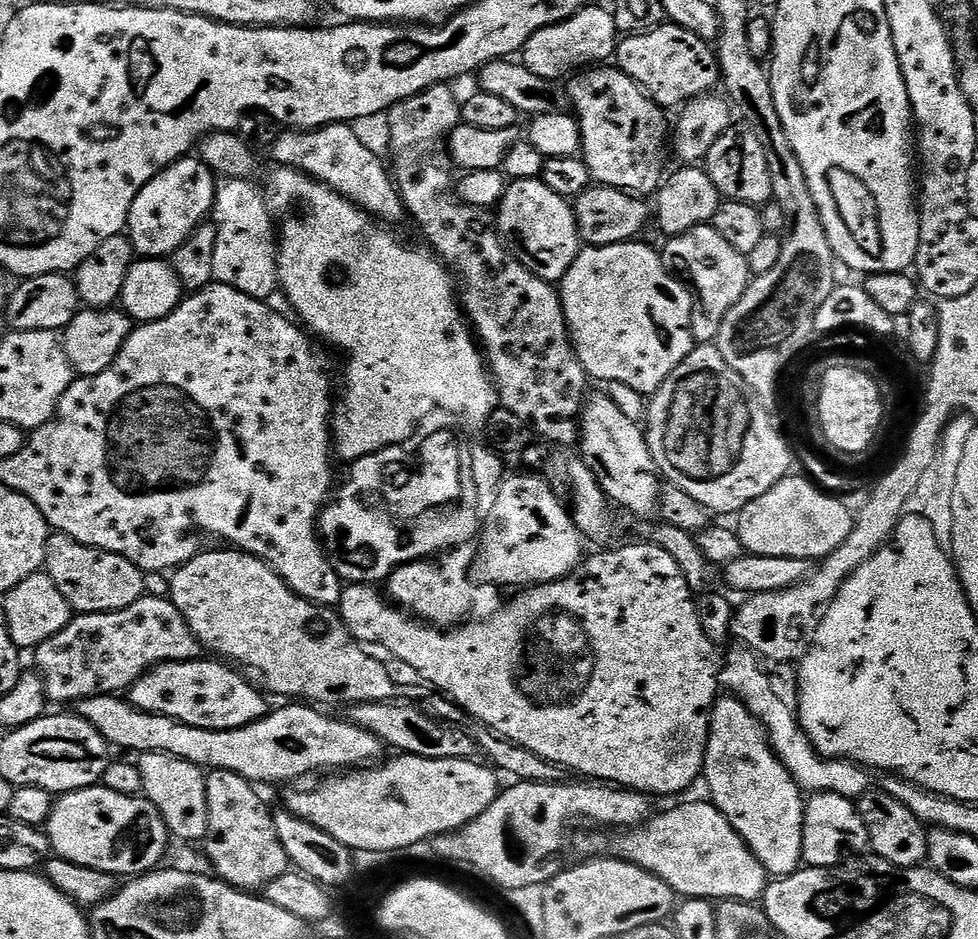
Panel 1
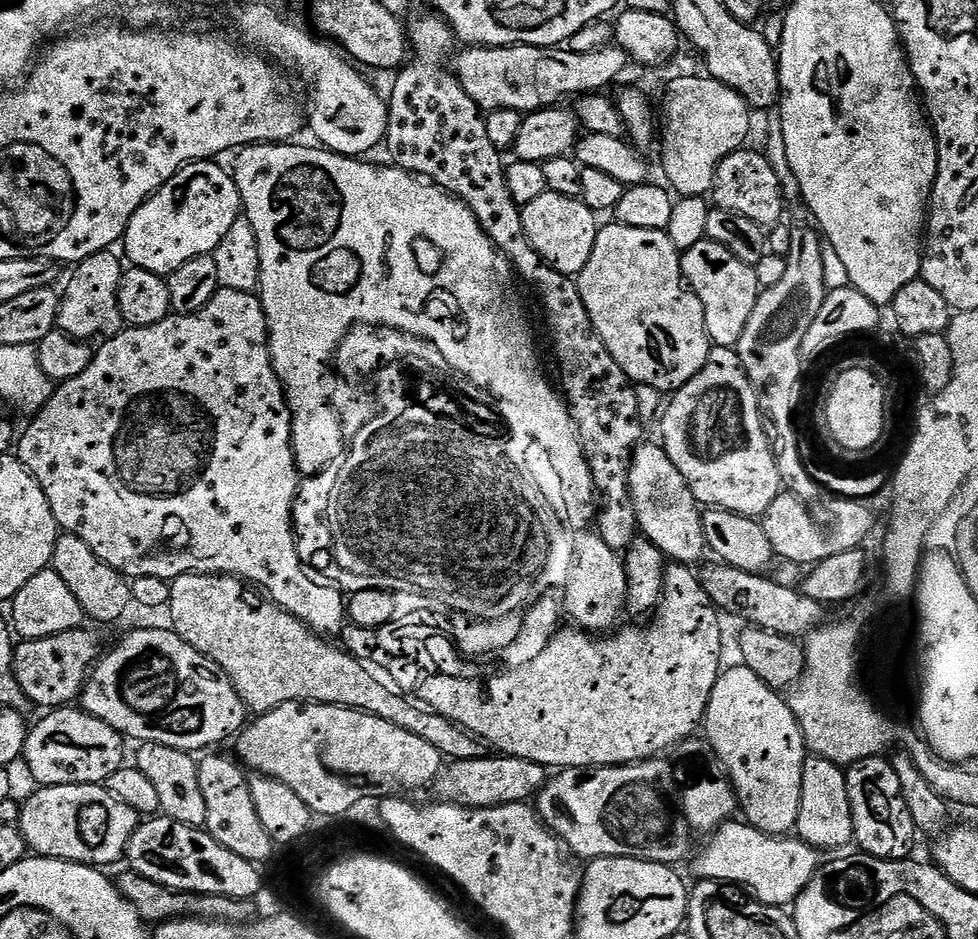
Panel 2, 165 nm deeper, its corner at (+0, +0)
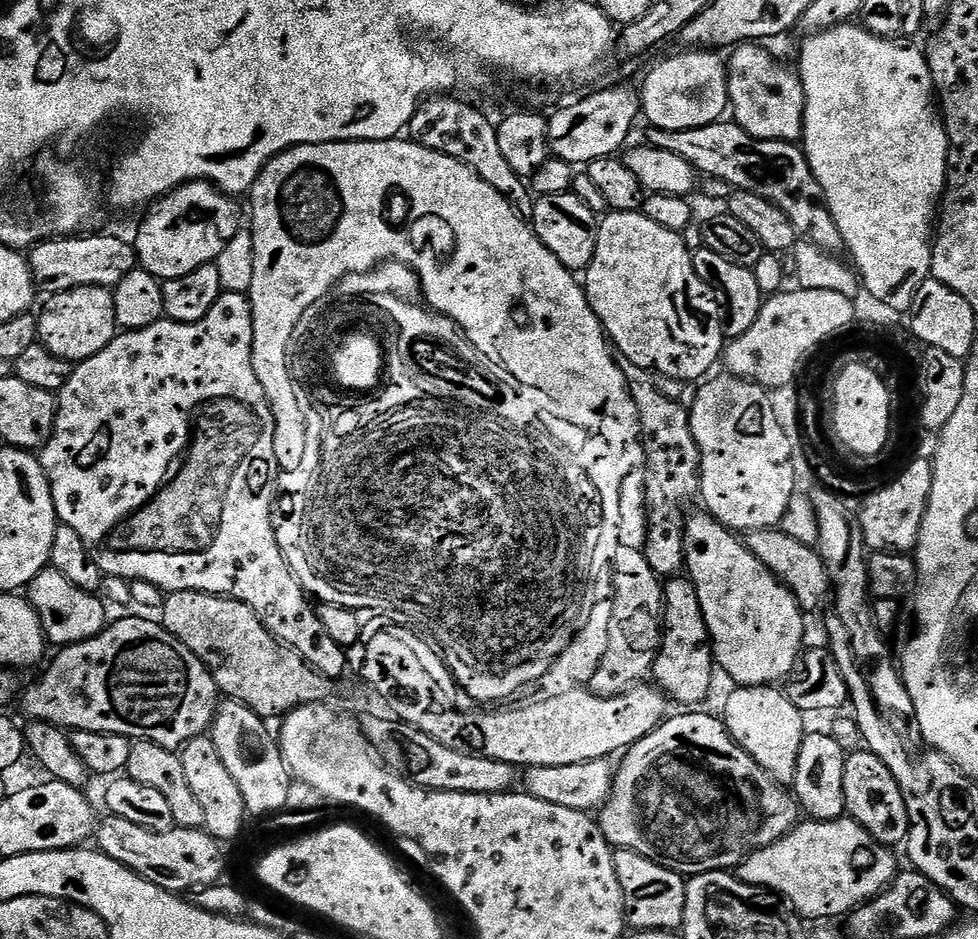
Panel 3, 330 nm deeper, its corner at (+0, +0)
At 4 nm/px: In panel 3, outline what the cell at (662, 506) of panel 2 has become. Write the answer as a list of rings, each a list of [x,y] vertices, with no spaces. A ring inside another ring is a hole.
[[[700,510],[697,516],[689,515],[687,517],[687,524],[684,532],[684,564],[686,565],[687,575],[690,577],[692,584],[696,588],[698,594],[698,602],[702,606],[702,614],[704,615],[704,621],[708,627],[708,635],[710,637],[710,643],[714,653],[715,663],[733,680],[733,685],[743,686],[746,688],[759,688],[761,686],[776,686],[784,680],[792,671],[797,671],[798,665],[802,660],[802,649],[800,647],[804,644],[804,616],[800,601],[797,600],[794,593],[788,591],[788,587],[785,584],[780,583],[780,579],[772,573],[764,564],[760,563],[760,560],[755,556],[750,549],[748,549],[747,543],[737,533],[727,529],[724,525],[719,524],[713,516],[708,515],[707,511]]]

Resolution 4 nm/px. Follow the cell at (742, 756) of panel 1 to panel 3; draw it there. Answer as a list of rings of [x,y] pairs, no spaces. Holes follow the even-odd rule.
[[[776,686],[737,687],[724,704],[722,719],[734,742],[742,746],[742,750],[746,750],[746,754],[750,754],[750,758],[754,758],[754,762],[765,768],[781,786],[788,786],[796,778],[798,754],[806,735],[806,716],[780,690]]]

